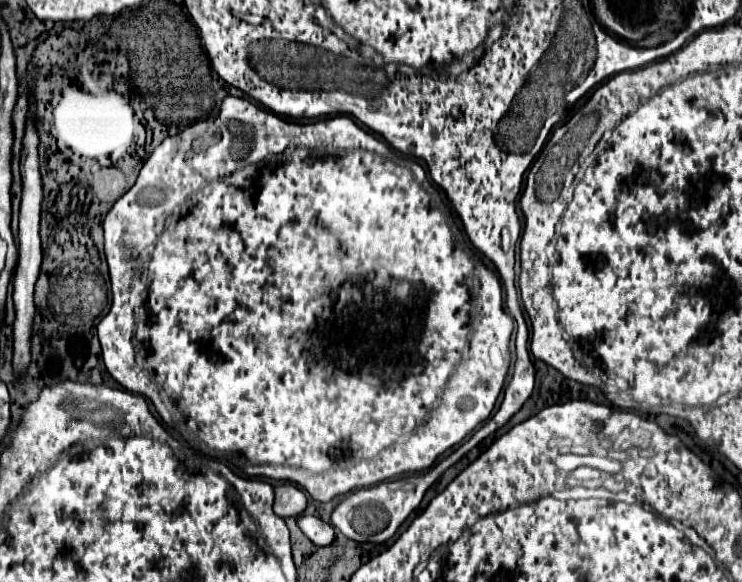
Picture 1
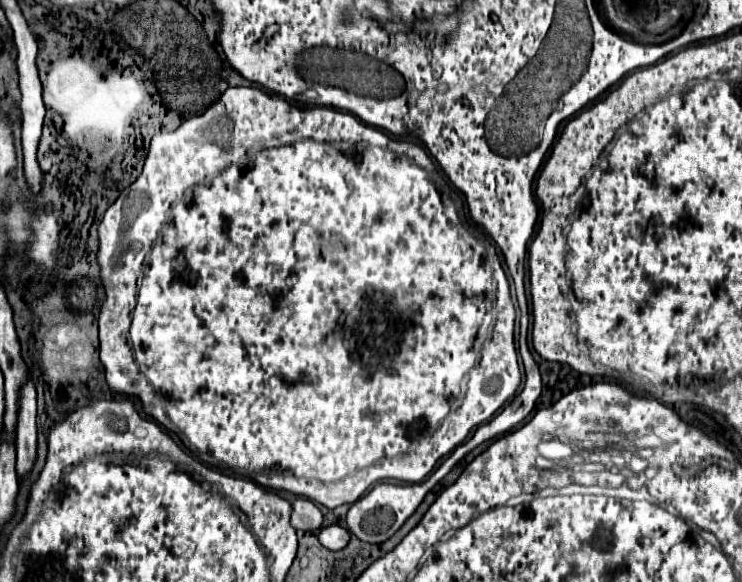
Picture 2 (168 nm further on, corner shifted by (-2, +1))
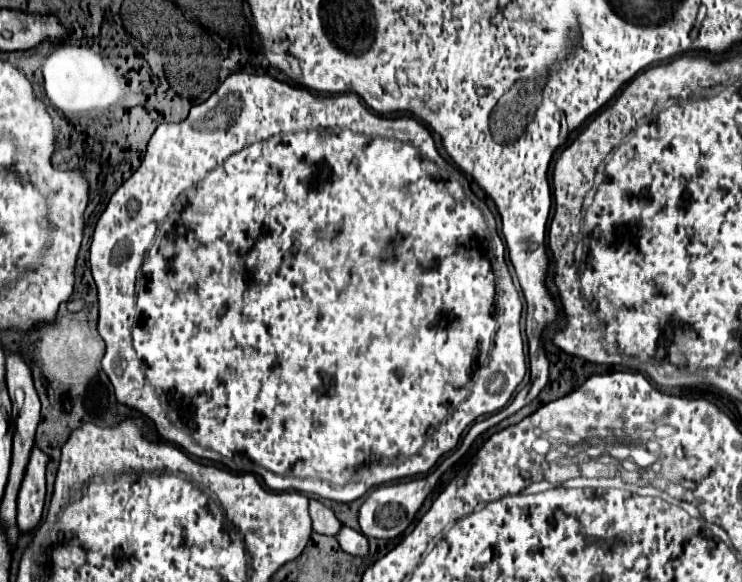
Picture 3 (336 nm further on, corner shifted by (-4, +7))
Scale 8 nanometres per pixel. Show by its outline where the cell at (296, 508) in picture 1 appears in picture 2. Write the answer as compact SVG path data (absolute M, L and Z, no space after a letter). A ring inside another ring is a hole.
M296 497L292 501L292 515L290 515L290 523L294 529L302 529L302 531L316 531L322 527L322 513L316 507L316 503L312 503L306 497Z

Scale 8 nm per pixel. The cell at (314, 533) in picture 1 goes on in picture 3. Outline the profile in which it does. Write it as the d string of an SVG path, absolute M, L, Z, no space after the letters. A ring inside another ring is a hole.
M342 527L342 531L336 535L336 539L348 555L352 555L352 557L366 557L368 555L368 539L362 533L358 533L350 527Z

